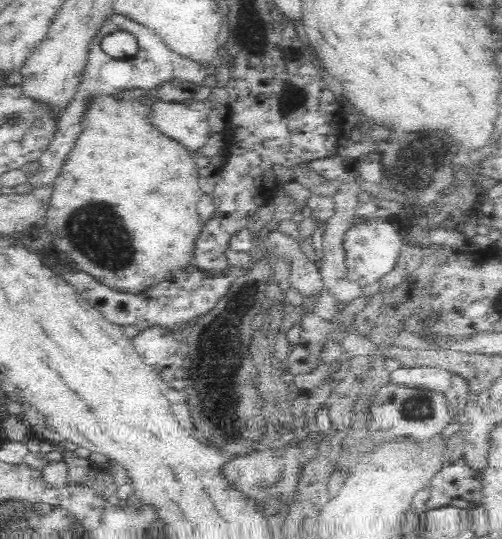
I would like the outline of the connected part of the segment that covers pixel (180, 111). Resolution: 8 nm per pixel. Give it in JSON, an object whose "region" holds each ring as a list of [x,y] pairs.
{"region":[[[157,98],[151,106],[151,118],[156,128],[195,156],[214,137],[209,126],[209,112],[202,107],[189,107],[184,103],[165,102]]]}

